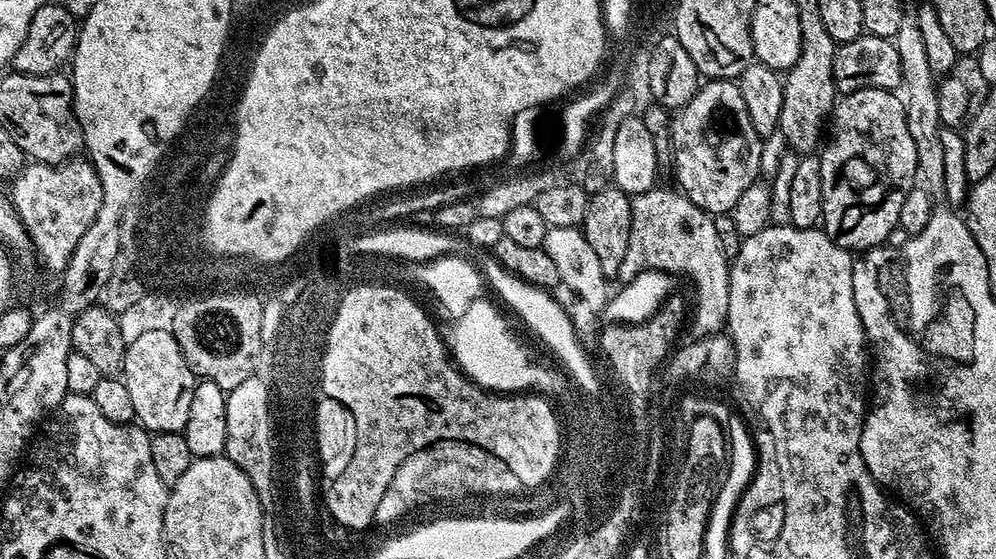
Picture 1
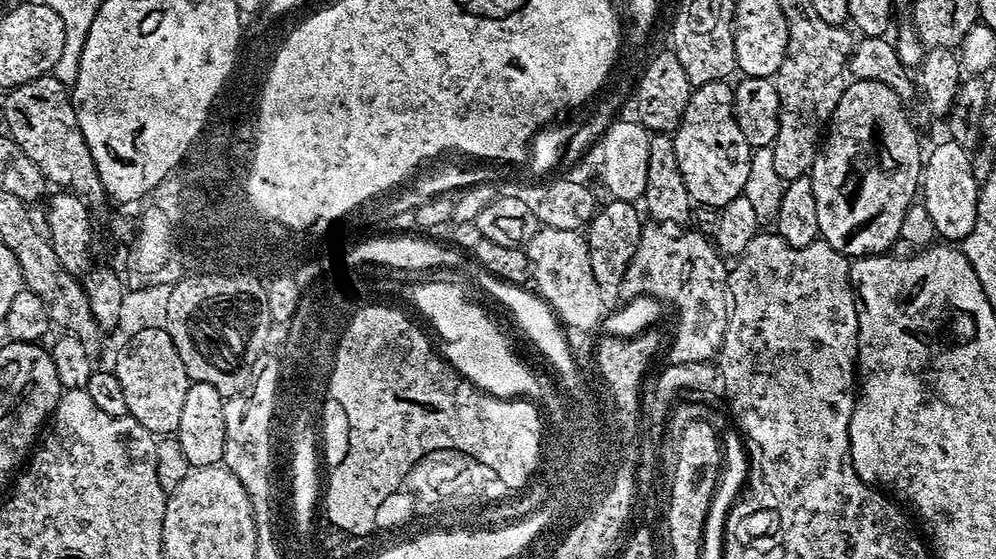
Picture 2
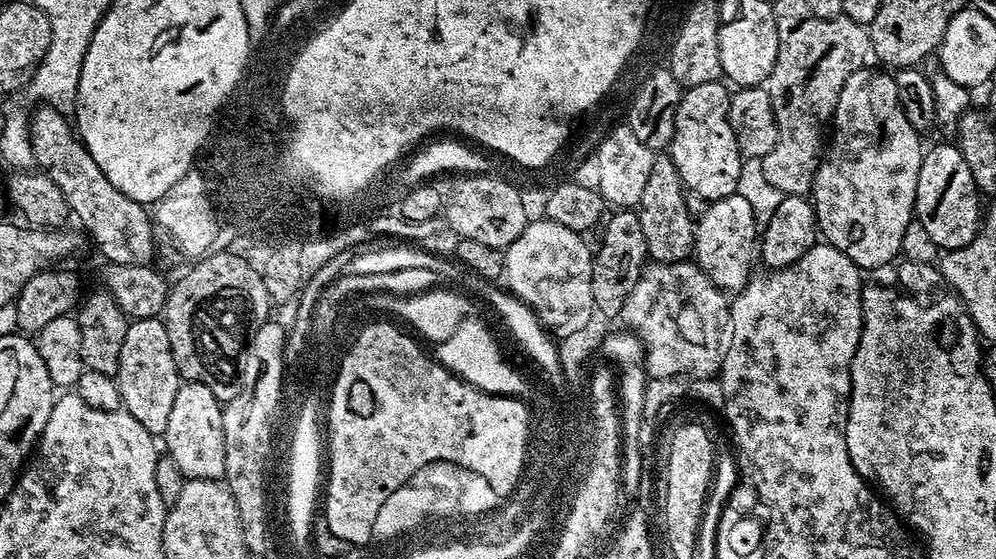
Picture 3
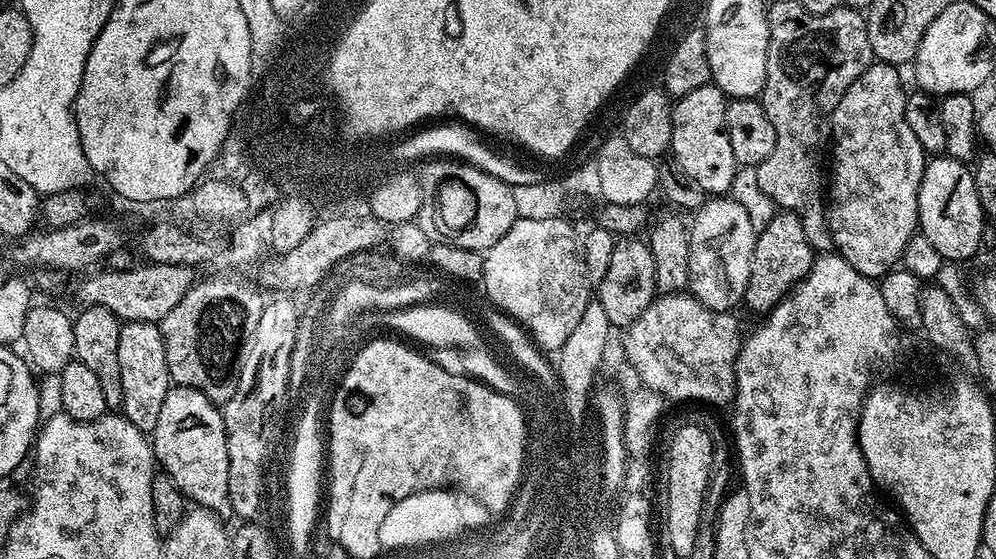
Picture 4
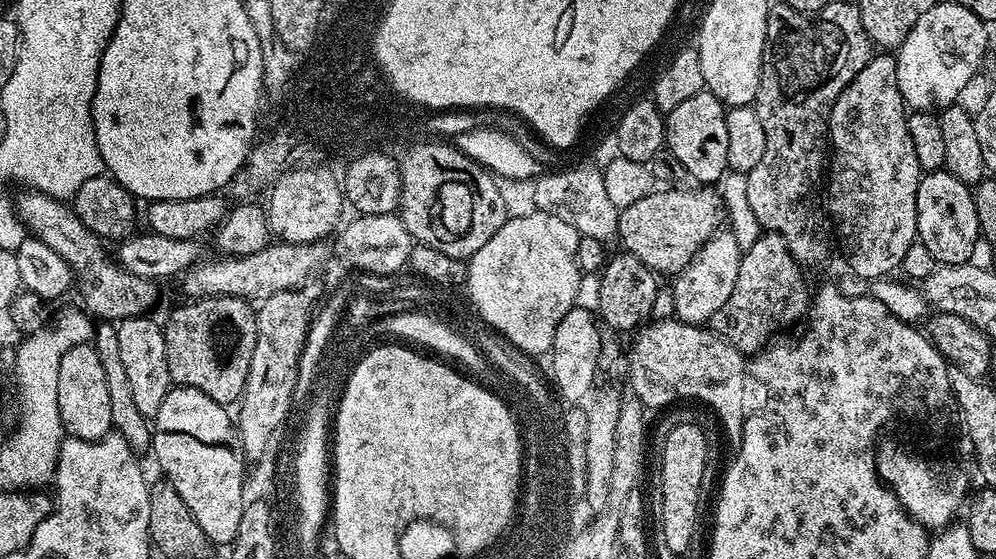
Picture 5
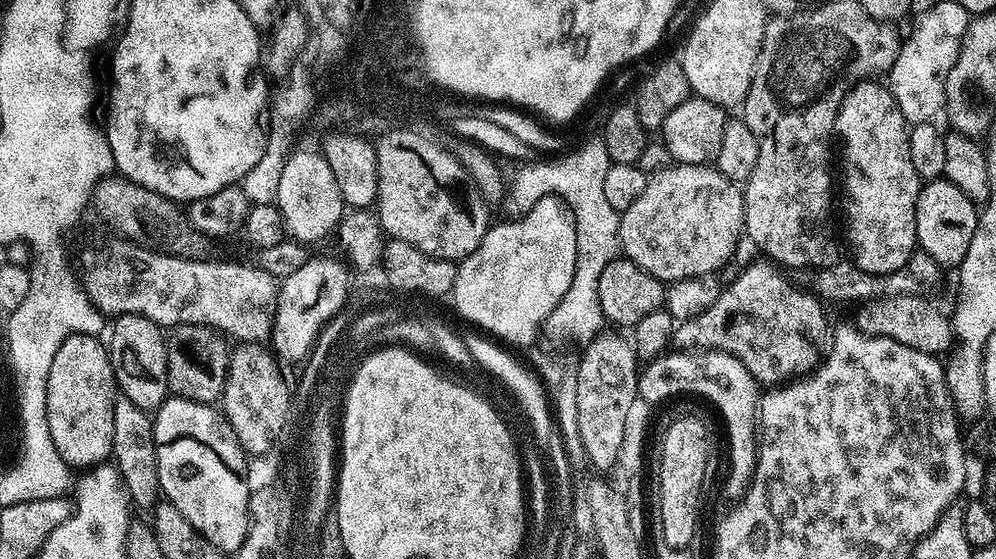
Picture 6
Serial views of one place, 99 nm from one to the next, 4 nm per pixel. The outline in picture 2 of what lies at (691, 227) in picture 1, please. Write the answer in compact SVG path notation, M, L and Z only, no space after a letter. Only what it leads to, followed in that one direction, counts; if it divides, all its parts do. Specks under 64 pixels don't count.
M648 222L640 229L640 241L634 258L622 278L623 299L652 296L672 308L680 317L672 336L672 349L667 359L671 363L711 361L724 341L730 301L728 298L729 269L725 257L709 237L684 226L672 227Z

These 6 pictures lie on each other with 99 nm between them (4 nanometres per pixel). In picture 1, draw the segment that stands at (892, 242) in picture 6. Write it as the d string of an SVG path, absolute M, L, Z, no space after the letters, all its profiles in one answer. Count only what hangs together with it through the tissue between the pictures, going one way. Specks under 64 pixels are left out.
M859 88L853 92L845 92L837 99L830 113L830 132L832 137L823 145L819 153L820 177L822 178L822 227L824 233L838 246L848 249L853 254L863 253L865 250L881 247L887 241L888 235L898 226L898 213L902 210L902 201L906 194L914 187L918 180L916 170L916 151L914 141L910 139L910 130L906 130L906 118L904 117L904 101L895 91L887 88Z

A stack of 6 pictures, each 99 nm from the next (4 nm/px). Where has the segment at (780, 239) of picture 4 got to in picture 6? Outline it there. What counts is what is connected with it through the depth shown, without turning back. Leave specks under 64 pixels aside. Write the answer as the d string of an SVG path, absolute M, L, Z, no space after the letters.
M757 258L736 273L737 276L729 284L725 283L721 287L720 296L706 311L689 320L681 320L675 325L673 345L680 350L697 348L730 354L738 358L742 366L750 370L752 377L764 386L777 385L795 374L802 374L811 369L817 356L808 340L816 340L824 331L829 331L823 306L810 293L803 292L796 284L791 284L783 276L785 273L768 258Z

